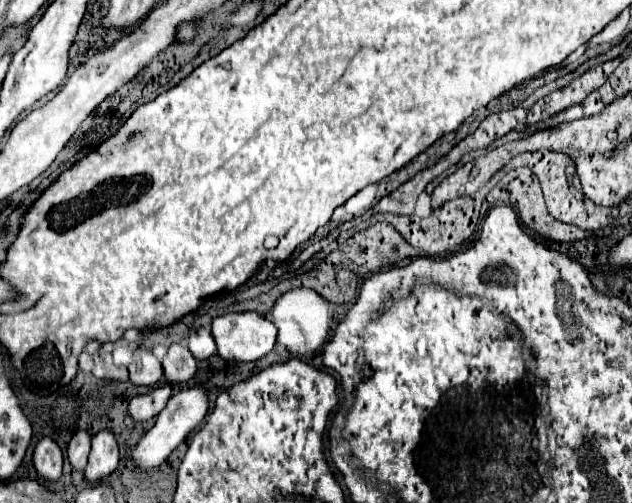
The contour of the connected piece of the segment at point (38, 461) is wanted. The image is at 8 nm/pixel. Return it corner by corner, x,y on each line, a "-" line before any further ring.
49,436
39,438
33,452
33,464
39,476
47,480
57,480
61,476
61,466
63,466
63,454
59,444

